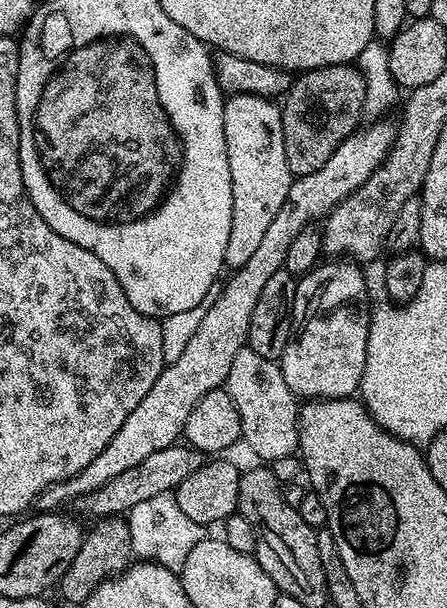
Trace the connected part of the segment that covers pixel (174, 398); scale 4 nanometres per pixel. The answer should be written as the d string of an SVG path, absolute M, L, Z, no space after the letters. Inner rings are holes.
M373 120L370 126L362 125L353 131L335 152L331 152L331 160L319 168L319 172L307 172L294 177L291 188L287 192L287 200L283 200L283 208L275 212L275 220L267 227L258 250L247 259L247 264L236 267L229 279L224 279L223 285L217 290L217 299L211 308L207 308L207 316L195 328L191 340L187 340L187 348L179 352L174 362L168 363L162 370L159 380L151 384L151 392L135 404L135 412L123 420L123 428L111 436L111 444L83 468L75 476L65 482L56 482L45 489L37 497L36 509L41 512L56 511L65 501L81 498L87 492L95 492L103 488L115 476L127 472L127 468L135 468L147 460L154 452L163 452L163 448L174 445L184 435L187 416L191 416L191 408L207 396L207 392L222 389L231 372L231 363L236 354L246 349L251 328L251 312L255 312L255 304L259 301L267 280L275 276L275 272L283 269L287 248L291 248L291 240L299 236L303 228L317 224L339 205L343 199L355 188L359 188L383 164L383 160L393 147L397 135L397 126L394 123ZM365 126L365 127L364 127Z

